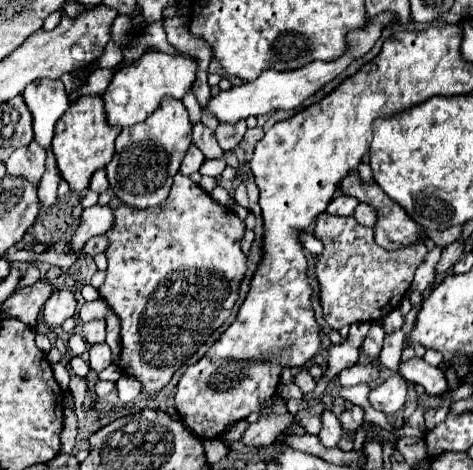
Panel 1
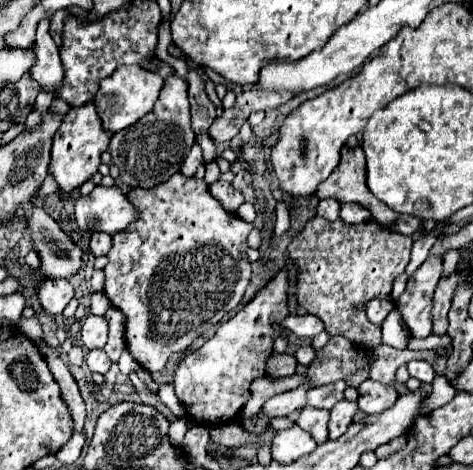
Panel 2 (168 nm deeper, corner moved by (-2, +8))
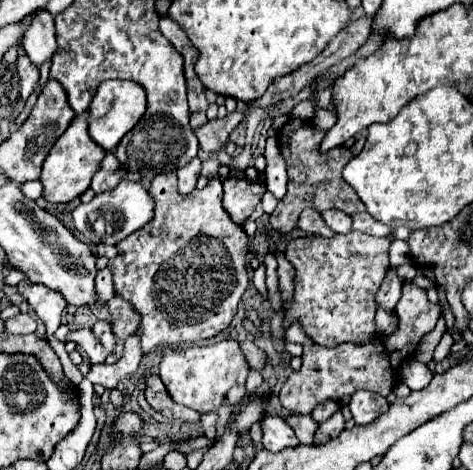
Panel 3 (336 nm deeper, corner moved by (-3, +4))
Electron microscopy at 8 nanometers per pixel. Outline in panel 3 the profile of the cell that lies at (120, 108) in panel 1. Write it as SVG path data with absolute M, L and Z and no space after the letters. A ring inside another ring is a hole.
M105 80L97 88L97 94L89 106L89 134L105 150L113 150L119 140L139 122L147 108L147 94L141 84L133 80Z

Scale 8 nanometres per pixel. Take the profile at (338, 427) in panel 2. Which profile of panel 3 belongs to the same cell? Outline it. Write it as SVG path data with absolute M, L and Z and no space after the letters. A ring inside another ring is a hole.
M341 410L335 412L335 416L331 416L331 420L325 420L323 424L319 424L319 430L315 434L315 440L321 444L321 442L327 442L335 436L339 436L339 432L345 428L345 418L341 414Z

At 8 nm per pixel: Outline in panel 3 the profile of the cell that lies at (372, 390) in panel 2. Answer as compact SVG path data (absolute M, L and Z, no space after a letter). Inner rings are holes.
M355 392L349 402L353 420L357 424L369 424L383 412L387 412L389 402L383 396L375 396L373 392Z

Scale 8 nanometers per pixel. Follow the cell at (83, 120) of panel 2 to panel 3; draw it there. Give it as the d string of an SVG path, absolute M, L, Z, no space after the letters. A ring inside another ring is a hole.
M87 112L75 116L69 128L59 136L59 140L55 142L55 146L51 148L49 156L43 162L43 172L39 178L45 188L43 196L55 204L71 202L73 198L81 196L89 188L95 168L99 168L99 160L105 154L107 152L103 152L103 148L99 148L99 144L95 144L91 136L87 136Z

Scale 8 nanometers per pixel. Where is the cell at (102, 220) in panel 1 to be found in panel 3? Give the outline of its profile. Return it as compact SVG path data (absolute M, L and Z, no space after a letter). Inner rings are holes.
M123 180L123 184L117 184L113 190L95 194L95 198L91 202L79 204L73 210L75 228L85 238L89 238L93 244L99 244L99 242L103 242L103 244L117 244L119 240L127 238L131 232L143 228L151 218L153 218L153 200L151 200L149 192L141 184L129 182L129 180ZM97 222L103 222L101 230L95 228Z

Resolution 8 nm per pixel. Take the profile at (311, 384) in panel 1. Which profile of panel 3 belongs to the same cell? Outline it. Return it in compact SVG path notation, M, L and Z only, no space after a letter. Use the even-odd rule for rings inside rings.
M245 340L241 344L241 348L243 348L243 354L245 354L249 366L261 372L265 368L265 364L267 364L267 354L261 348L257 348L257 344L253 340Z

